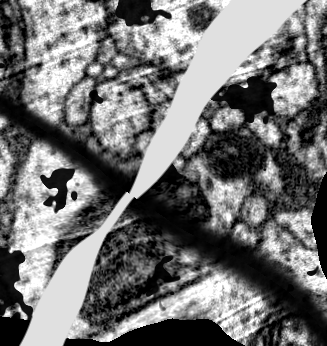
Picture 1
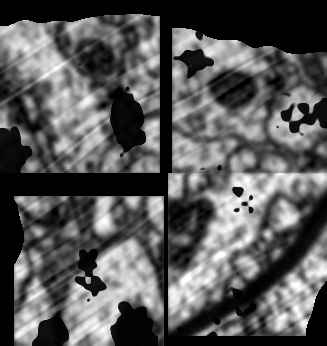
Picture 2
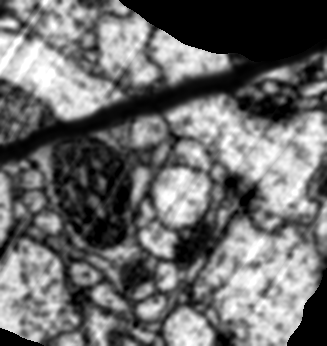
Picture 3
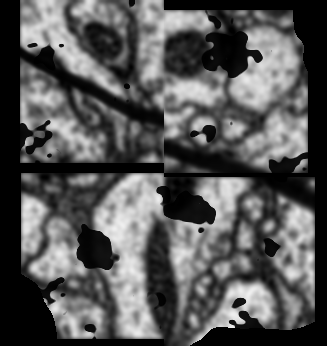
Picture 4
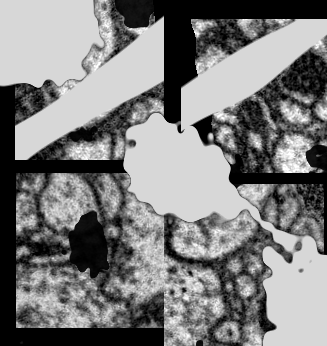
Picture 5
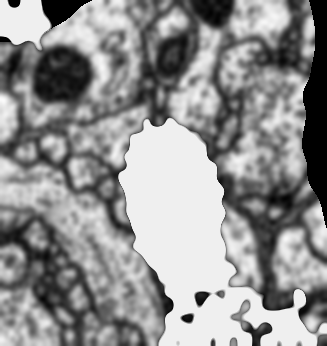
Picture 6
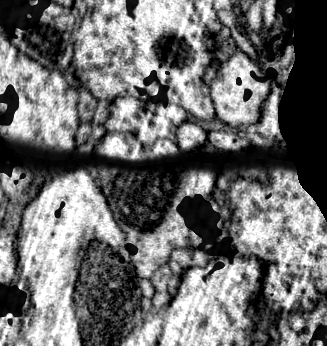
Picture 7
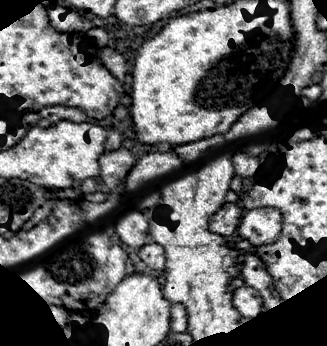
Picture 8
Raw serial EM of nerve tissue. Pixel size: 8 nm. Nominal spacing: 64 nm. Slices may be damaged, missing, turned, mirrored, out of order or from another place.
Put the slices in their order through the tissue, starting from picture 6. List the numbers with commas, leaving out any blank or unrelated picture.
6, 8, 4, 2, 7, 1, 5, 3

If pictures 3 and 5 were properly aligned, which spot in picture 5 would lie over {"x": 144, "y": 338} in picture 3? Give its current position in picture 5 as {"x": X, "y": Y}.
{"x": 268, "y": 122}

